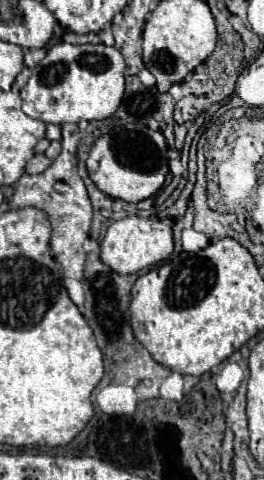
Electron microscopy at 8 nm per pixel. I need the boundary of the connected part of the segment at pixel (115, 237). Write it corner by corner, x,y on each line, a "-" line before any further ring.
127,216
117,222
113,222
103,240
101,240
101,262
113,268
117,274
137,274
145,268
153,268
155,264
169,258
173,252
173,232
167,224
163,224
159,218
139,218
139,216

